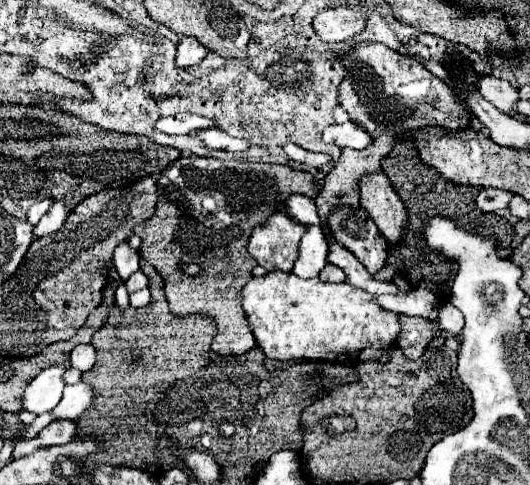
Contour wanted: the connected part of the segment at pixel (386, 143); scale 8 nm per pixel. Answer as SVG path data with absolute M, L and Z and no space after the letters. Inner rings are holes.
M370 41L354 45L350 51L336 51L334 55L336 55L336 61L340 61L342 67L348 71L348 77L338 85L340 105L350 115L350 121L358 123L372 137L372 143L370 143L370 147L366 147L362 151L342 149L342 155L336 161L334 169L326 175L324 187L316 197L318 215L320 215L322 223L324 223L324 227L326 227L326 217L334 207L338 207L338 205L358 207L360 205L358 179L362 179L362 175L370 175L374 171L382 171L382 161L392 151L392 147L396 143L408 139L410 133L418 133L424 127L440 127L444 131L456 131L460 127L466 127L468 119L470 119L470 115L464 111L464 107L456 101L452 89L442 79L434 77L416 57L400 55L398 51L394 51L394 49L390 49L390 47L382 45L382 43L370 43Z

